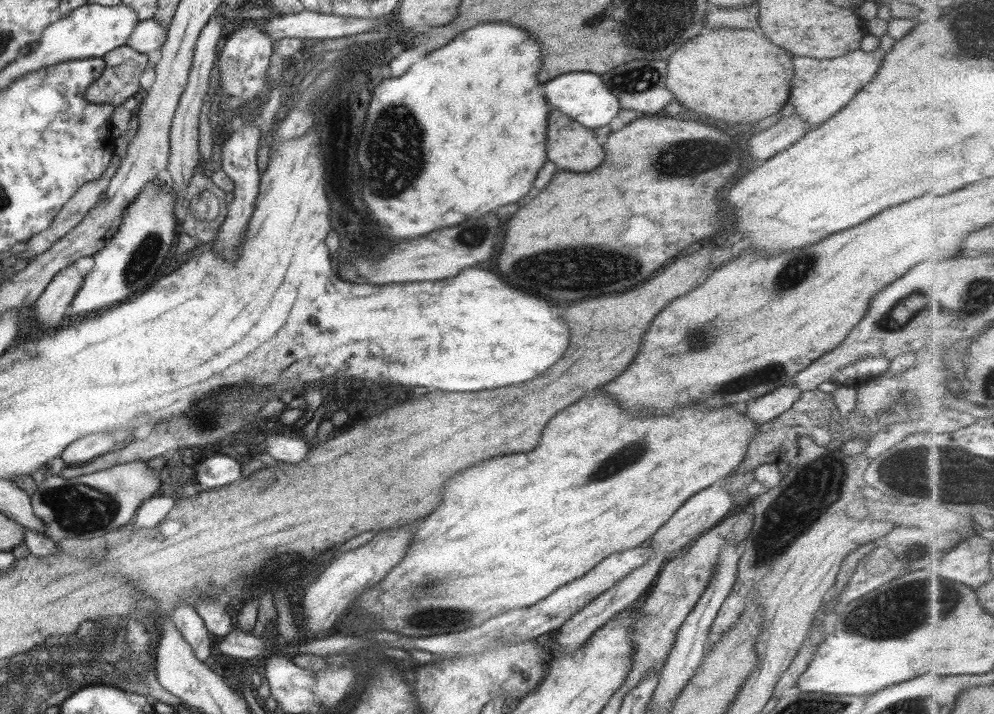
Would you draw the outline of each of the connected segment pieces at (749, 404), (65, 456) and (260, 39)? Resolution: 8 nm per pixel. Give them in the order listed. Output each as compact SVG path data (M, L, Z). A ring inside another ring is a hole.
M785 384L760 398L733 403L731 406L737 411L743 412L743 416L749 418L751 422L764 424L779 416L781 412L785 412L797 400L800 392L799 388Z
M91 434L91 436L85 436L81 440L71 442L63 449L60 458L65 467L71 467L89 462L91 458L109 452L111 446L113 446L113 438L109 434L95 434L95 436Z
M245 19L222 47L217 70L221 94L225 100L245 104L253 100L257 94L266 94L268 90L265 72L270 64L269 58L273 52L274 41L265 32L261 32L259 25L261 20Z

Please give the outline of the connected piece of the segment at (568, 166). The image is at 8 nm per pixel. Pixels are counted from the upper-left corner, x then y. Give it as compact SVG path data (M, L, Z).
M550 108L549 118L547 118L547 145L545 145L545 152L547 152L547 161L553 162L557 169L583 173L593 170L596 166L601 164L603 160L603 150L601 150L602 142L595 137L592 129L585 128L581 124L577 124L575 120L567 118L565 114L561 114L559 110Z

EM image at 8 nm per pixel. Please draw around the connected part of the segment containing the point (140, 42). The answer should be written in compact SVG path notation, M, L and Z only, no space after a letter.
M151 18L139 20L131 36L127 37L125 45L133 48L139 54L149 54L155 56L155 60L160 57L160 48L167 40L168 28L161 26L157 20Z

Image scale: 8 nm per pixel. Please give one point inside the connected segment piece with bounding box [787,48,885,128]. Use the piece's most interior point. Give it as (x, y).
(819, 88)

